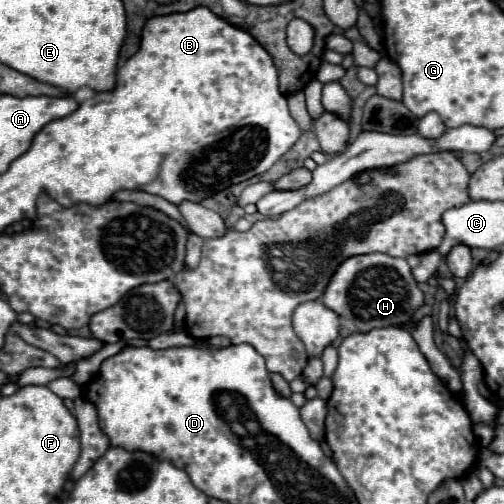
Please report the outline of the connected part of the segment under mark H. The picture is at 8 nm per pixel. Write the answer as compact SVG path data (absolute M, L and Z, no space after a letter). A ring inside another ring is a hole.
M373 253L357 255L347 259L337 267L337 275L329 281L321 303L335 311L343 321L347 321L355 333L369 333L377 327L403 327L407 325L415 311L423 307L425 295L415 281L411 267L405 259Z

